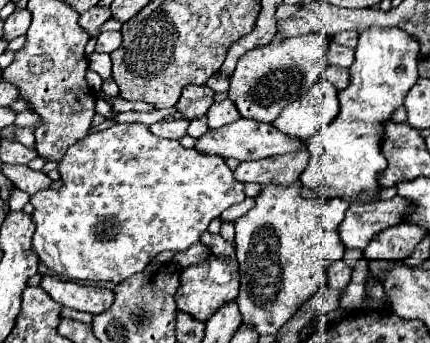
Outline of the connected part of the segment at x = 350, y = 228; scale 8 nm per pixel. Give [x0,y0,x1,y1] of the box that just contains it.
[339,198,413,250]

